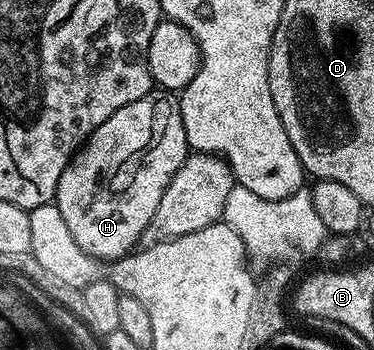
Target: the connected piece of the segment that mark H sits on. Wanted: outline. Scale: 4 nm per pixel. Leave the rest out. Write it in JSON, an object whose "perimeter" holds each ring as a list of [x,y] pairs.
{"perimeter":[[[154,89],[149,95],[140,97],[140,101],[132,101],[124,105],[124,109],[116,109],[100,129],[87,137],[64,173],[60,173],[54,202],[60,209],[60,217],[64,217],[64,225],[68,225],[68,233],[76,237],[76,245],[99,261],[113,261],[131,254],[139,246],[144,229],[148,229],[148,221],[152,221],[160,205],[160,197],[164,197],[164,189],[168,189],[176,169],[180,169],[187,154],[182,104],[173,94]]]}

